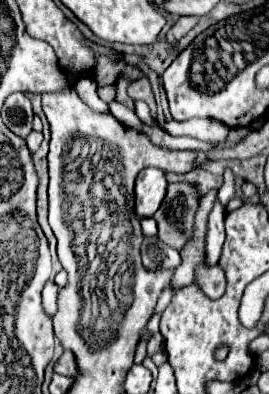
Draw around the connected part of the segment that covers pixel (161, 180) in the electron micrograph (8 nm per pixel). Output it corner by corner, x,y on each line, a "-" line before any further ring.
145,168
135,184
135,212
139,218
151,218
167,192
167,178
163,170

